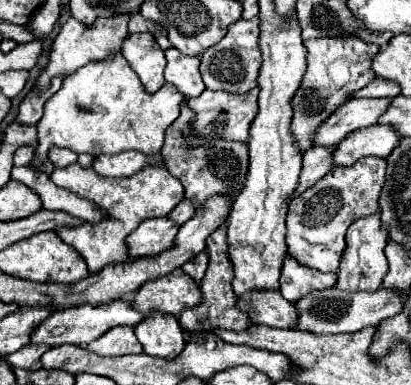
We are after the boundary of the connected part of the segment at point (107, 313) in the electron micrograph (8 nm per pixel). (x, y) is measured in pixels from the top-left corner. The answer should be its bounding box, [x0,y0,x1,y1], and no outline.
[31,301,143,347]

